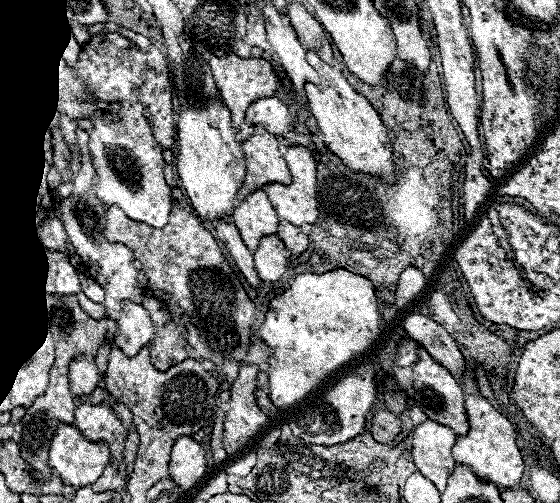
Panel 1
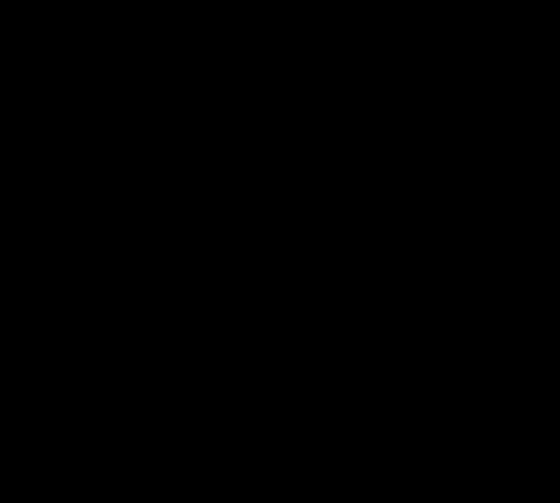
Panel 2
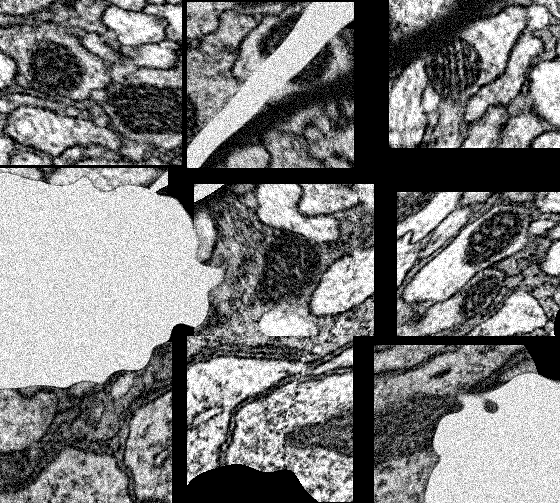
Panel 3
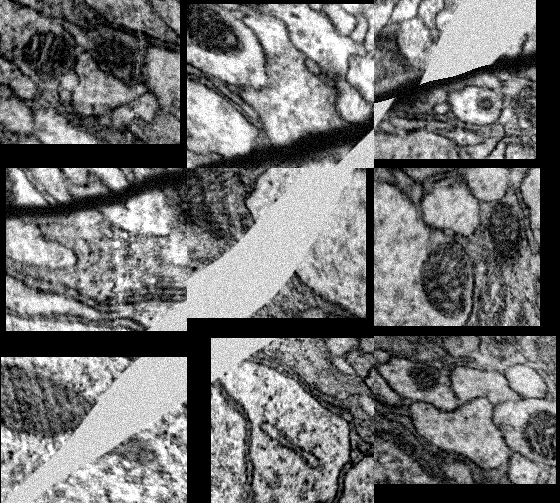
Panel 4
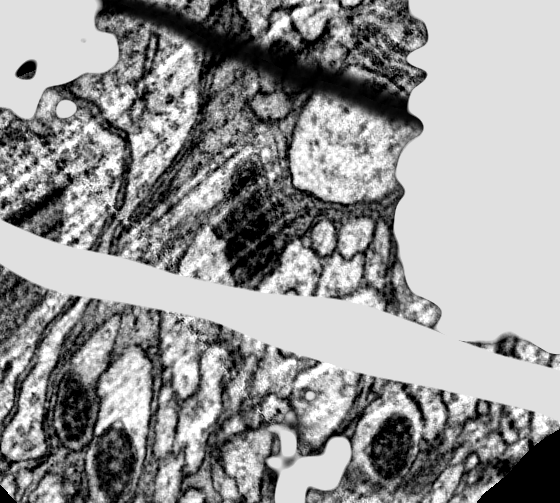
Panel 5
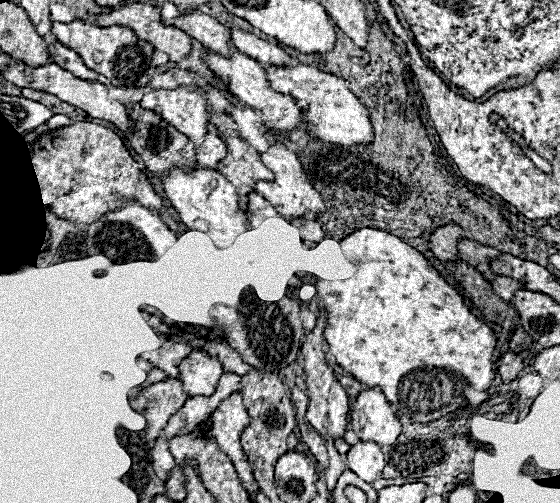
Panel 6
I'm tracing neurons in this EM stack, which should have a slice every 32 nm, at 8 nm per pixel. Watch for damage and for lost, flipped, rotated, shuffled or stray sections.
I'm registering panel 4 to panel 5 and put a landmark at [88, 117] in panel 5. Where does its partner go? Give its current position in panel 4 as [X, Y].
[241, 472]

